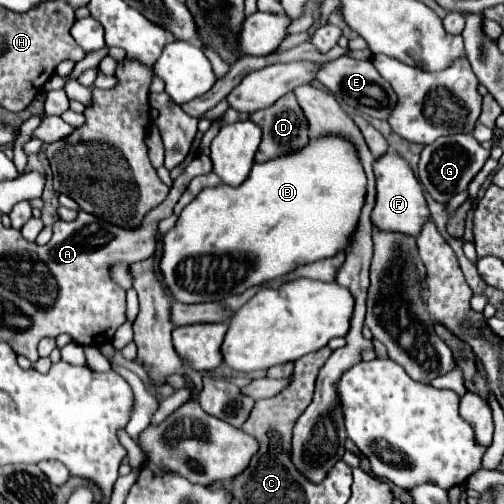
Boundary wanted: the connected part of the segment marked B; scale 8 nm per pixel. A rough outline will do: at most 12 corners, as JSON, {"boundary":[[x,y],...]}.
{"boundary":[[309,139],[203,189],[165,235],[181,303],[345,253],[357,149]]}

